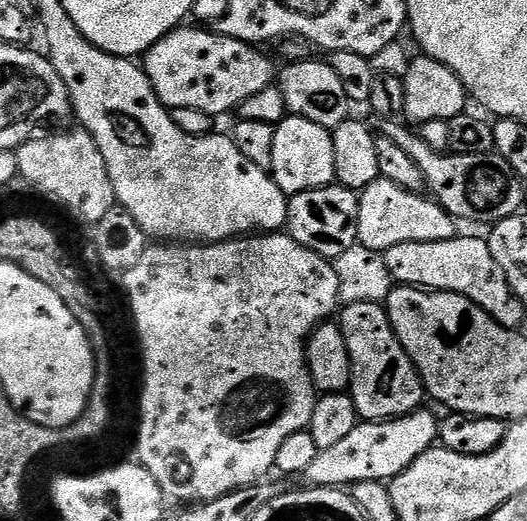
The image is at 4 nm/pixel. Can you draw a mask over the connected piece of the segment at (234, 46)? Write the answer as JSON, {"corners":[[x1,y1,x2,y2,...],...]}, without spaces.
{"corners":[[207,27,187,28,165,35,141,58,141,68,157,99,168,110,193,107,193,111,205,111,215,119,218,113,238,110,245,99,265,91,276,80,277,65,262,53,262,48,223,37]]}

